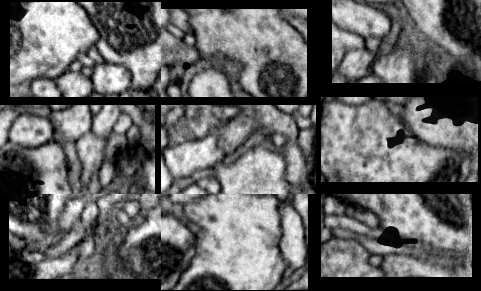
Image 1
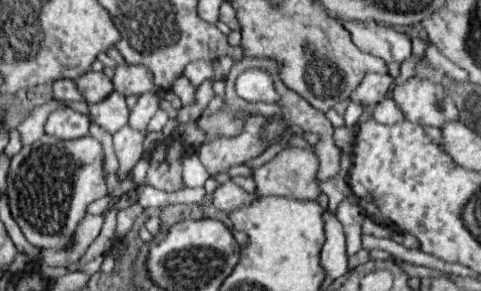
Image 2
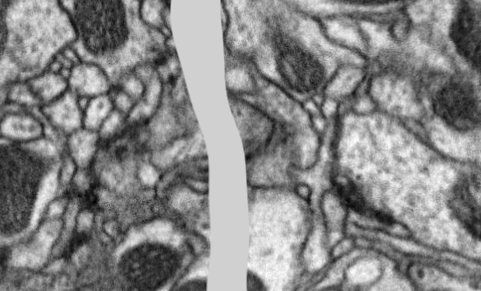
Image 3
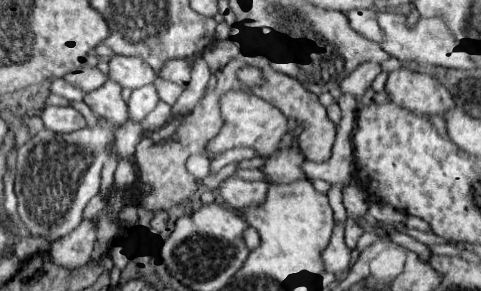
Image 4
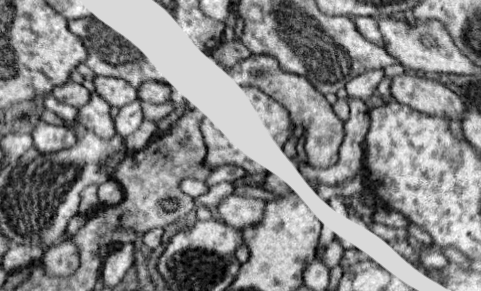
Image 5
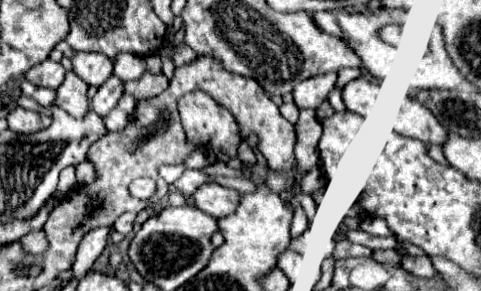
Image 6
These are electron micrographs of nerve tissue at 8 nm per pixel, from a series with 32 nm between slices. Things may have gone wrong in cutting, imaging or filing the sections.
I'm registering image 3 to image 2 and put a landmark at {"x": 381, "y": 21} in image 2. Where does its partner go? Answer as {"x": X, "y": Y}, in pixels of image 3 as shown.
{"x": 353, "y": 12}

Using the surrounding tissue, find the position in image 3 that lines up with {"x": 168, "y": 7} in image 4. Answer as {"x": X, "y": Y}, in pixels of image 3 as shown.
{"x": 123, "y": 17}

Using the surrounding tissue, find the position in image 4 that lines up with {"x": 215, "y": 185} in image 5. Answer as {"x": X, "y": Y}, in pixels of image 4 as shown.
{"x": 223, "y": 167}

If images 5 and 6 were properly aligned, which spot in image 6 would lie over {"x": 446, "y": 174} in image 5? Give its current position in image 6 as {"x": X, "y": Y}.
{"x": 429, "y": 190}

